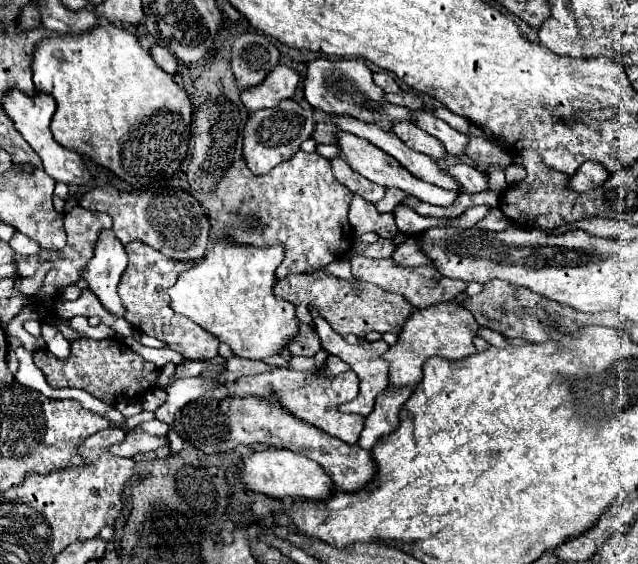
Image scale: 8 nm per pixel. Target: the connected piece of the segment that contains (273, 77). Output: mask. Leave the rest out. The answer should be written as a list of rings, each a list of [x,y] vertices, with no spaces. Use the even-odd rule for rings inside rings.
[[[277,65],[265,81],[257,87],[249,87],[241,91],[241,103],[249,113],[259,109],[275,109],[283,99],[291,99],[299,85],[299,71],[287,65]]]

